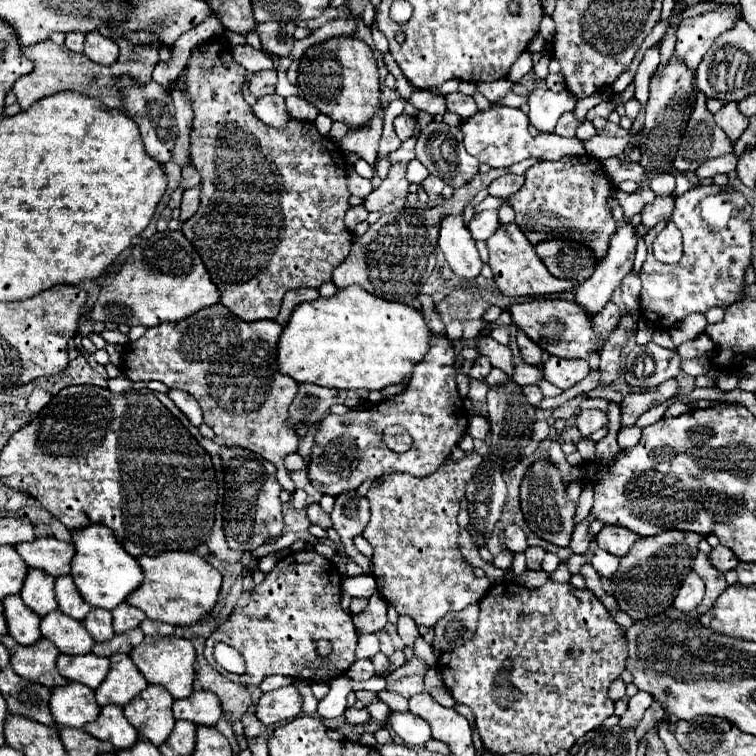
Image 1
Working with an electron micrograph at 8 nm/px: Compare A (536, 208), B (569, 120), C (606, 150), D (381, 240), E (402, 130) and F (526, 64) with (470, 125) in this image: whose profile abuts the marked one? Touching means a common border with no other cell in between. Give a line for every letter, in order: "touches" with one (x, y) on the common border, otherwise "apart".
A: touches (564, 157)
B: touches (563, 135)
C: touches (585, 148)
D: touches (499, 168)
E: apart
F: apart

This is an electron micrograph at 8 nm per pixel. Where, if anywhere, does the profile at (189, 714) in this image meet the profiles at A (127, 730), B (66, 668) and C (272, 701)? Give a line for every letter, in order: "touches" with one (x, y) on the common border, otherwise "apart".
A: apart
B: apart
C: apart

